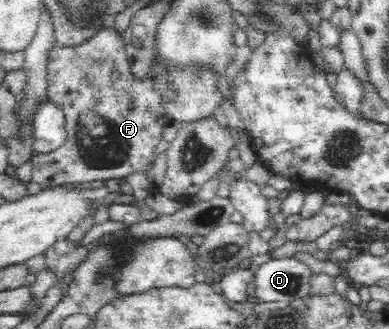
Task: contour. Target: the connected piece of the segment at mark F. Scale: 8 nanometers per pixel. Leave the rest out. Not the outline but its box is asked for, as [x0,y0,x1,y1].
[31,29,170,189]

